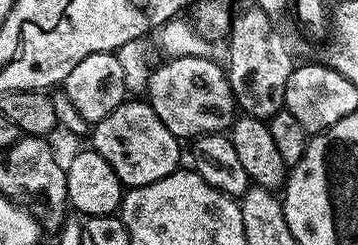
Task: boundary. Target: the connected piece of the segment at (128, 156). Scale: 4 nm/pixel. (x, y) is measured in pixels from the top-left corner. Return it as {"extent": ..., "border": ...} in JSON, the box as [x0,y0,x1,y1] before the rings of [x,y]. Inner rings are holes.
{"extent":[92,100,182,188],"border":[[[127,100],[115,108],[104,120],[96,123],[92,130],[92,148],[108,164],[112,164],[112,172],[122,181],[123,187],[133,188],[152,184],[164,176],[173,174],[179,169],[182,150],[179,139],[174,137],[164,124],[160,124],[160,116],[150,106],[149,101],[133,102]]]}

